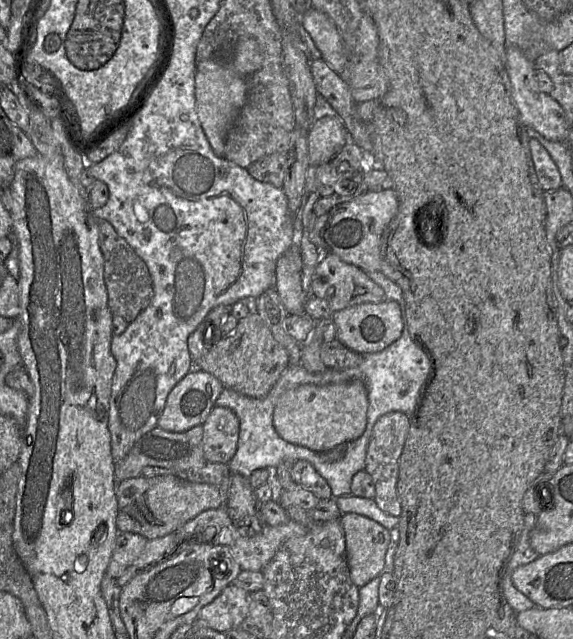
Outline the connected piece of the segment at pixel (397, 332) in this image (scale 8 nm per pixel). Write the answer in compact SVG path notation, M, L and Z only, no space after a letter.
M394 300L381 303L362 303L334 312L337 338L349 349L360 354L381 352L396 342L403 333L401 307Z

